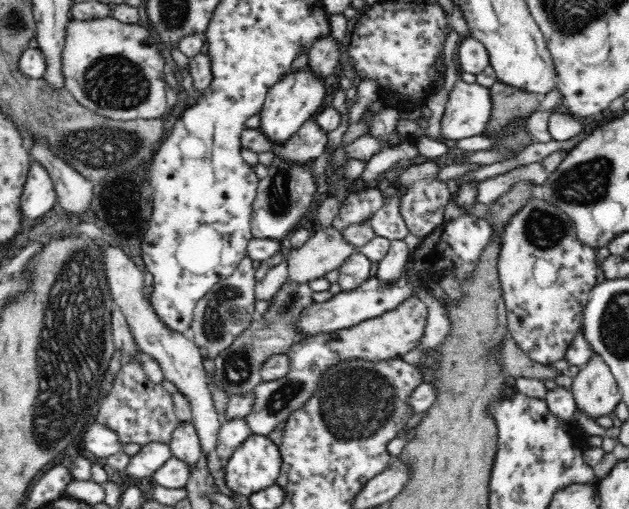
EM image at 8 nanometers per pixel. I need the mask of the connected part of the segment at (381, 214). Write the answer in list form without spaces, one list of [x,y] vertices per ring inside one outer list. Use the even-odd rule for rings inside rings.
[[[401,188],[395,196],[385,201],[384,206],[377,210],[368,220],[374,236],[388,239],[388,241],[402,240],[406,238],[409,230],[400,214],[400,198],[404,190]]]

